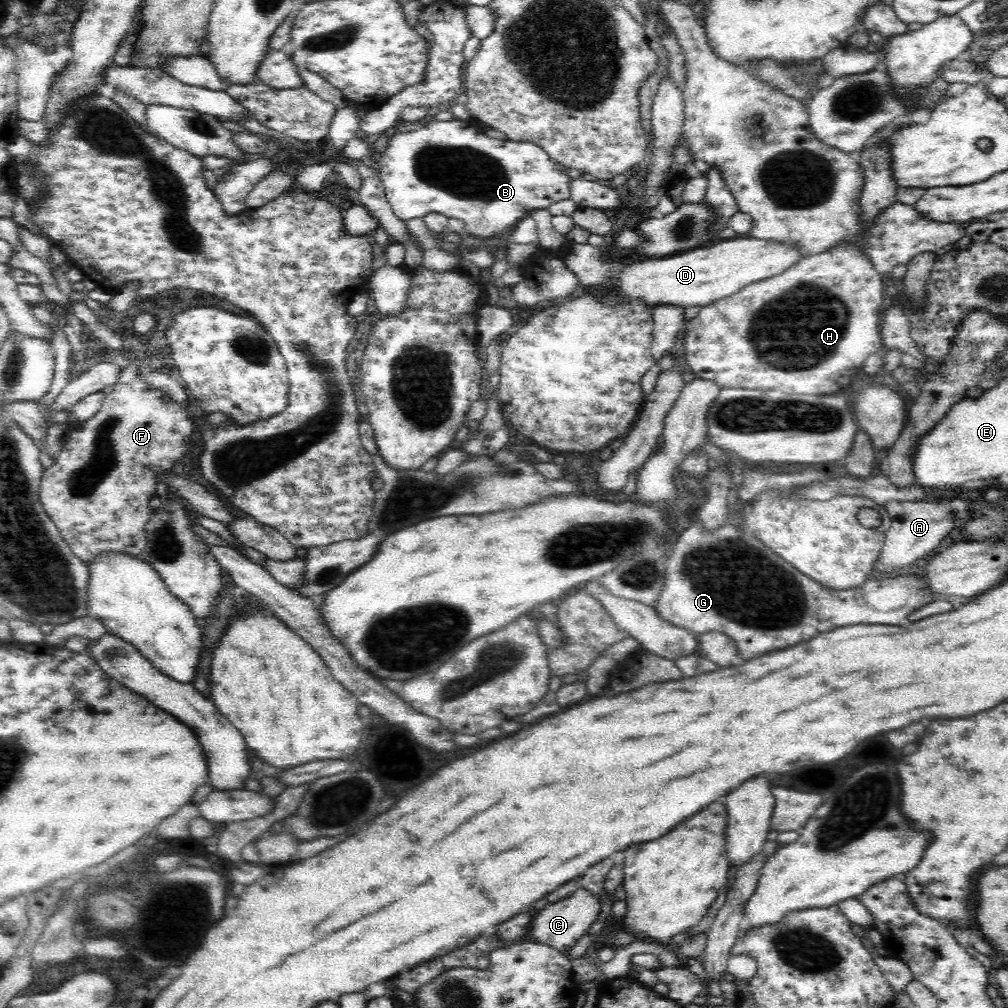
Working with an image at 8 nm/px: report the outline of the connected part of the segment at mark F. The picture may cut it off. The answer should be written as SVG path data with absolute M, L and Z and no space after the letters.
M138 374L135 380L129 381L128 384L114 386L114 390L110 390L106 394L100 410L85 421L80 426L68 429L67 433L70 433L70 436L66 438L66 442L63 442L63 447L55 459L55 463L43 472L38 496L40 503L44 511L52 519L52 522L59 528L60 534L63 536L66 544L72 549L73 554L87 564L92 562L92 558L96 558L102 552L123 552L124 554L137 556L147 547L146 524L154 512L149 507L149 502L156 496L156 486L158 486L155 474L158 471L171 469L172 465L180 459L184 462L186 461L189 447L188 441L196 430L196 419L188 417L188 412L184 410L184 407L176 403L176 400L173 400L172 396L169 396L163 391L156 391L156 388L152 388L152 384L149 384L147 379L140 378L140 374Z

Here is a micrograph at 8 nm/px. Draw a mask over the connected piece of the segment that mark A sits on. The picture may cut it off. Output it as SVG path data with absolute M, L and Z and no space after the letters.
M940 500L939 502L891 501L885 506L891 518L891 525L885 534L885 541L878 564L884 566L883 574L892 574L900 568L911 566L918 558L924 558L928 552L946 538L946 535L956 528L954 521L955 500Z

